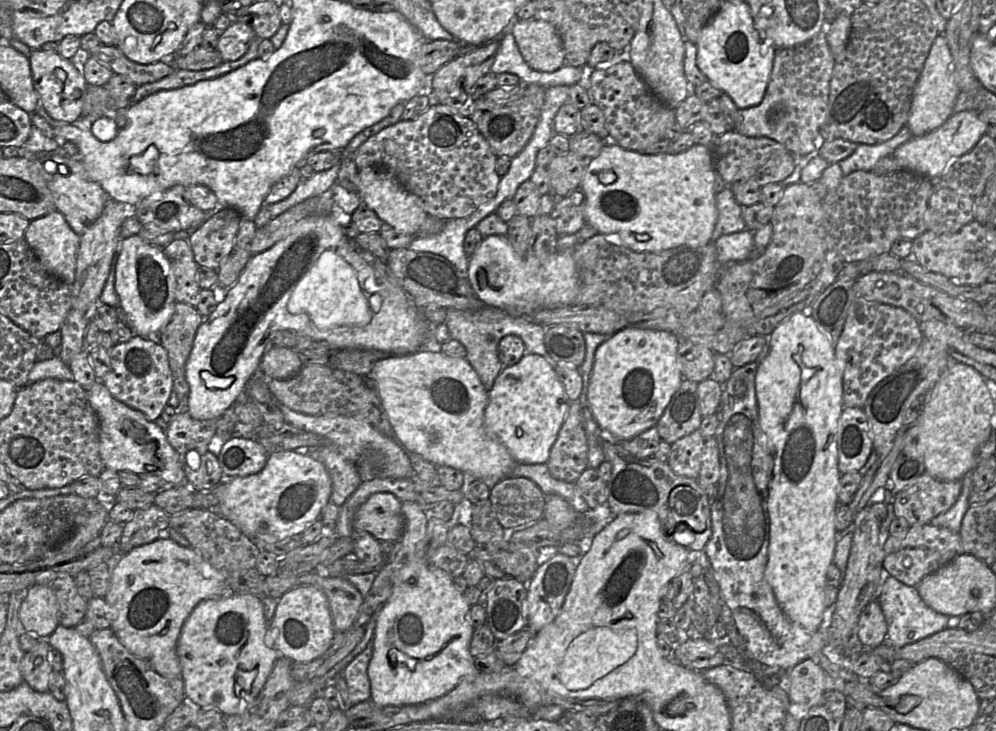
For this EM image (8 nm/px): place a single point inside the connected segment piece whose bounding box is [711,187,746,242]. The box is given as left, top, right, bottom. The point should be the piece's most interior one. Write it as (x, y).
(730, 219)

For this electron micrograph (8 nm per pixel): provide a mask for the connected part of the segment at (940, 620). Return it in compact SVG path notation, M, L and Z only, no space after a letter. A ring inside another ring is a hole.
M889 576L881 587L879 604L887 622L886 641L896 647L902 647L947 628L953 619L928 606L915 586L906 585L893 576Z

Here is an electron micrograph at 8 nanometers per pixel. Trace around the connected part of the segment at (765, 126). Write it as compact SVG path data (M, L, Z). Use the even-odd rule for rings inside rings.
M822 29L809 41L792 48L776 49L770 80L762 101L745 109L738 109L733 130L748 137L767 137L785 146L799 160L810 159L817 154L820 127L828 120L830 80L836 62Z

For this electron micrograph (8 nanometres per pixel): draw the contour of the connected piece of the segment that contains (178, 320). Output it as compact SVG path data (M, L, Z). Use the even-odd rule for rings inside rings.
M176 302L170 321L157 337L168 354L173 377L173 390L184 409L186 409L189 394L189 385L185 377L186 364L197 330L203 320L204 318L196 307L183 302Z

